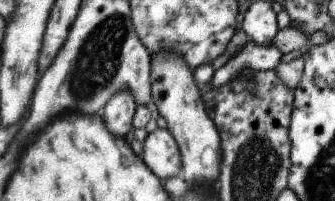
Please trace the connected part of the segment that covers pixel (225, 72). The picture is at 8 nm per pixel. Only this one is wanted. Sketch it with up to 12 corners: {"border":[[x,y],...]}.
{"border":[[247,40],[213,72],[211,86],[226,84],[244,67],[273,69],[281,52]]}

